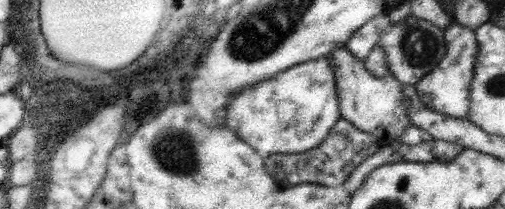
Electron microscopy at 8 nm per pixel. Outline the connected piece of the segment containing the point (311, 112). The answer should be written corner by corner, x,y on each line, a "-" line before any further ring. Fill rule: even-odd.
319,58
296,64
265,81
245,87
241,92
237,91
226,106
226,126
229,126
240,139
243,139
243,142
247,142
251,148
254,148
263,159
269,157
270,154
297,154
314,149
321,144
341,117
333,71
329,58
-
293,108
295,108
295,118
291,121
289,112
293,112

